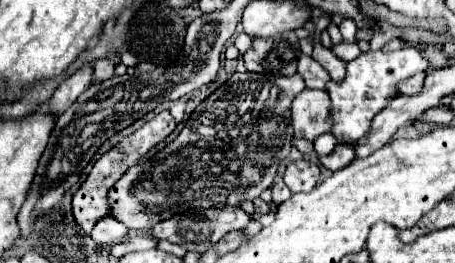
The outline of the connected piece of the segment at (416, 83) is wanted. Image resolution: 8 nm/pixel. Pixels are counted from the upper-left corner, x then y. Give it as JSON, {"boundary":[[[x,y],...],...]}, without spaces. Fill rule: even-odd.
{"boundary":[[[425,73],[413,75],[409,81],[399,83],[399,91],[401,91],[403,95],[415,95],[415,93],[421,91],[421,87],[423,87],[423,79],[425,79]]]}

